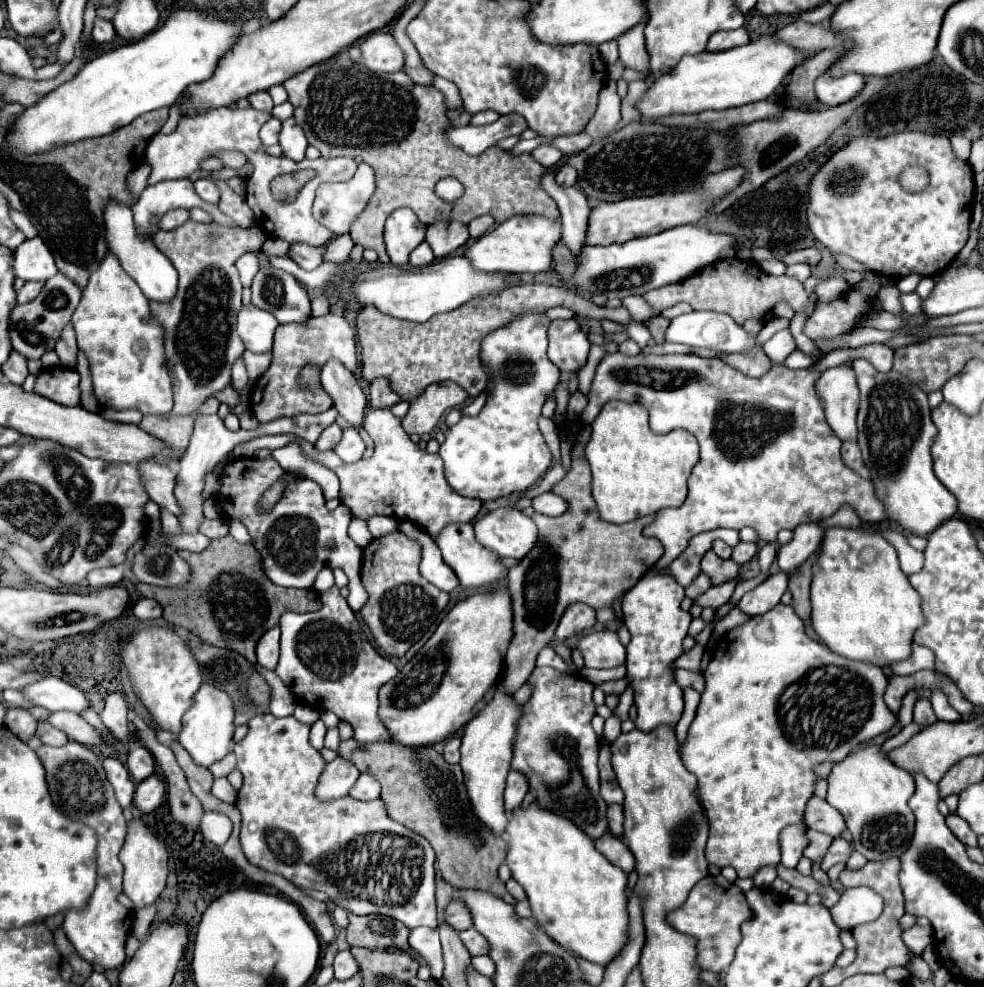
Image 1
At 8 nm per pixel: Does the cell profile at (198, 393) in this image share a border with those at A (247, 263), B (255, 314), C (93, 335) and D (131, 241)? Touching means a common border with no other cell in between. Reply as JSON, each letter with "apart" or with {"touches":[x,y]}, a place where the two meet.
{"A":{"touches":[237,266]},"B":{"touches":[237,330]},"C":{"touches":[166,355]},"D":{"touches":[172,266]}}

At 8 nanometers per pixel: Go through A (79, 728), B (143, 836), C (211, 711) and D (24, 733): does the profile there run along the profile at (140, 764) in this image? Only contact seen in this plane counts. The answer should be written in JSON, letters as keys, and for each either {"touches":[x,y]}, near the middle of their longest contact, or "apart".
{"A":"apart","B":"apart","C":"apart","D":"apart"}

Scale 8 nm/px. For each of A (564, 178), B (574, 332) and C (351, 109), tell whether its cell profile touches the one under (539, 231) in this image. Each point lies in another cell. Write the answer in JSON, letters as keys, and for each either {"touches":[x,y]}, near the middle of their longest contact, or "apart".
{"A":"apart","B":"apart","C":{"touches":[528,214]}}

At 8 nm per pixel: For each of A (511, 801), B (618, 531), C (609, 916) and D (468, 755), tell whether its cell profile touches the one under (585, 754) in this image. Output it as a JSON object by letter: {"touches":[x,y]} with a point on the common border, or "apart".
{"A":{"touches":[523,775]},"B":{"touches":[531,672]},"C":{"touches":[564,818]},"D":{"touches":[514,737]}}

